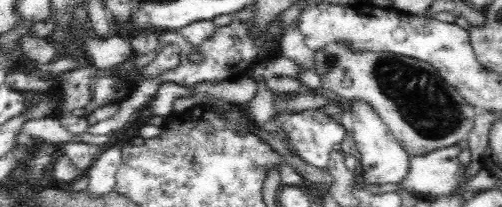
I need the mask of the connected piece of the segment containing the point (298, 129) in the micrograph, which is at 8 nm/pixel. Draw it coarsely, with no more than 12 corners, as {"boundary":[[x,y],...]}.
{"boundary":[[323,111],[283,118],[303,161],[326,170],[348,133]]}

